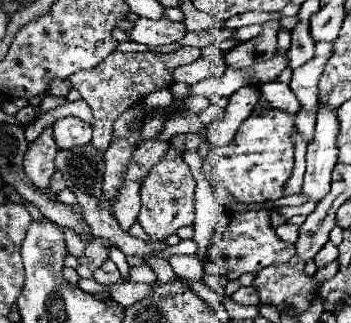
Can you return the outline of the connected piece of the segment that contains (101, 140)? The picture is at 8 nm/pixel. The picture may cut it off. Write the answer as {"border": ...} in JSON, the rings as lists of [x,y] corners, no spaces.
{"border":[[[179,47],[173,53],[111,53],[105,61],[101,61],[101,65],[97,65],[97,69],[75,73],[71,77],[71,87],[75,87],[81,93],[81,97],[89,103],[93,111],[92,145],[105,151],[111,143],[113,123],[117,117],[123,111],[127,111],[127,107],[133,105],[137,97],[143,99],[157,87],[169,87],[173,83],[173,69],[199,59],[199,55],[199,47]]]}

